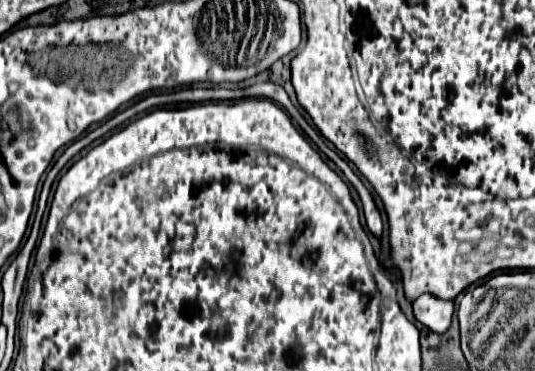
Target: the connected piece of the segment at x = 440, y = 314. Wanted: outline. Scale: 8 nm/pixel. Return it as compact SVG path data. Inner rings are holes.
M422 295L412 305L414 305L414 317L422 325L426 325L430 331L442 335L450 329L452 315L454 315L454 303L452 301L444 303L440 299L430 297L430 295Z

